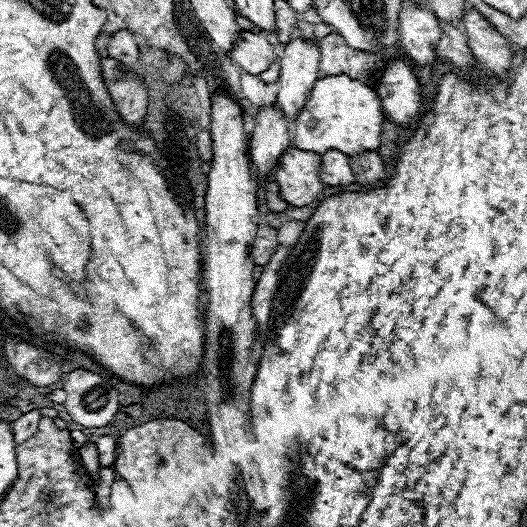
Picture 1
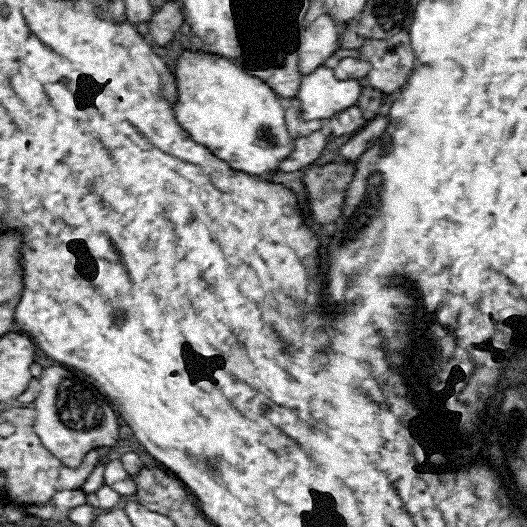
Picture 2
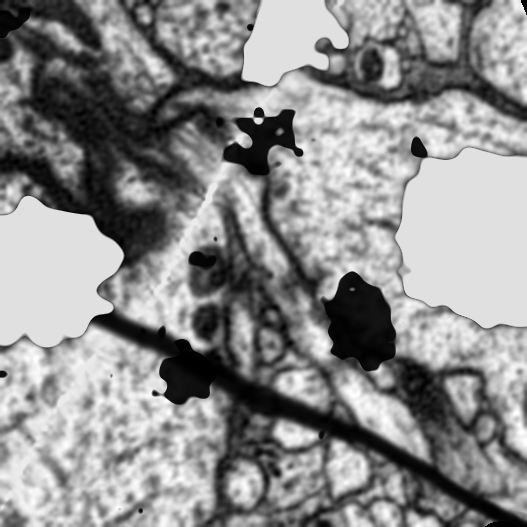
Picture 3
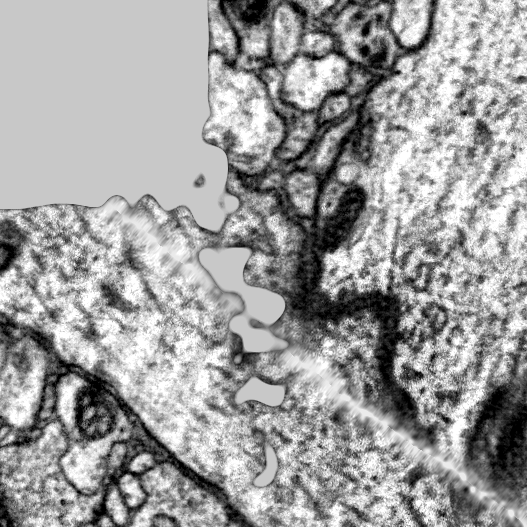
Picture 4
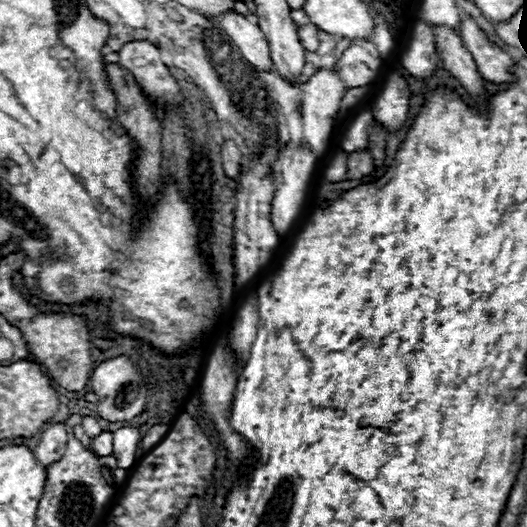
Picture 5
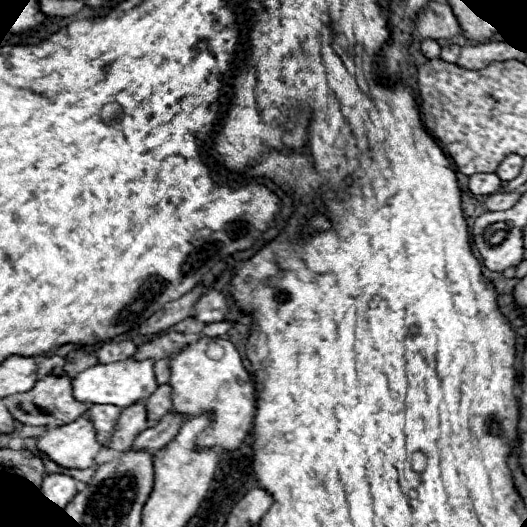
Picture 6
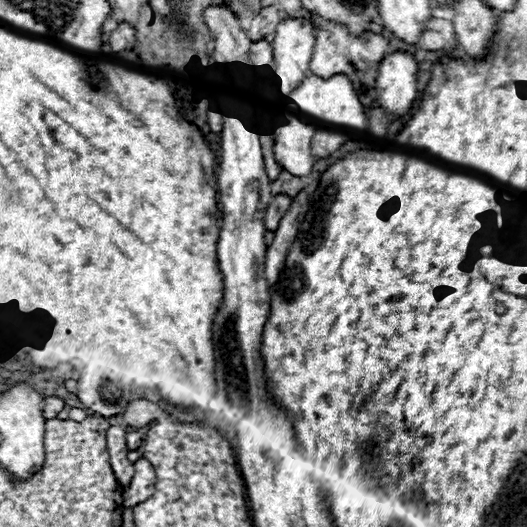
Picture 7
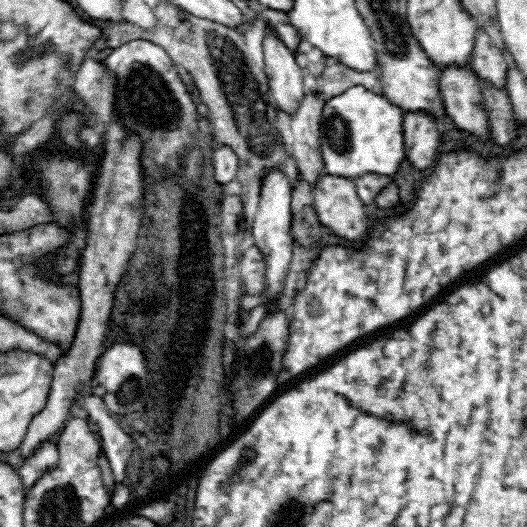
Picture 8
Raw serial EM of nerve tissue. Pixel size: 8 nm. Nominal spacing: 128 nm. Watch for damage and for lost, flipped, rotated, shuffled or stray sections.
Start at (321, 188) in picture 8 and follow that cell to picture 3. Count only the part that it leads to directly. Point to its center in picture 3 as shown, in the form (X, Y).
(303, 394)

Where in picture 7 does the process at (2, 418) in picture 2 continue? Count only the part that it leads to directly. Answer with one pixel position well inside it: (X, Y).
(77, 504)

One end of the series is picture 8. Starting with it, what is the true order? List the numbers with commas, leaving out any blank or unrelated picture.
8, 5, 1, 7, 3, 6, 4, 2

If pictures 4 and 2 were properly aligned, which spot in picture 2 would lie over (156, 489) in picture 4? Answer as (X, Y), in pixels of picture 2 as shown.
(138, 480)

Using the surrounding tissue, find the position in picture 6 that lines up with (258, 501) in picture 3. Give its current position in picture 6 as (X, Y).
(12, 387)

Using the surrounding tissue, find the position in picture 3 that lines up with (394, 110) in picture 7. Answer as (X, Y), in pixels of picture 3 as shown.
(227, 443)

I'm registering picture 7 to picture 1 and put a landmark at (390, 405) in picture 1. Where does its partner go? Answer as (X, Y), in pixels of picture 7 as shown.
(383, 400)

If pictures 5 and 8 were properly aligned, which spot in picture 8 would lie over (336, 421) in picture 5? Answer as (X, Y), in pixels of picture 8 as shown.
(358, 429)

